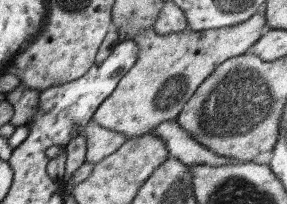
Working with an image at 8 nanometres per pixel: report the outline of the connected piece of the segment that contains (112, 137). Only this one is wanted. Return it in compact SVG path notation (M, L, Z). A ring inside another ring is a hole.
M93 119L87 121L87 126L83 131L85 131L85 136L87 137L87 159L85 159L85 162L93 165L112 155L127 141L127 138L120 133L93 123Z

